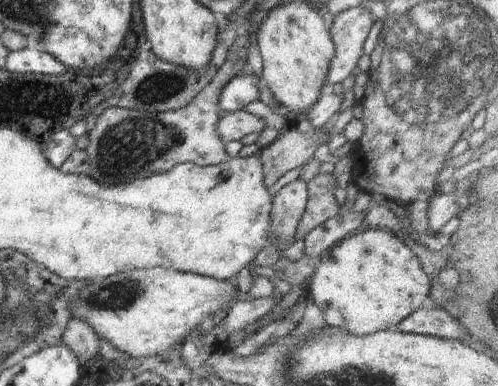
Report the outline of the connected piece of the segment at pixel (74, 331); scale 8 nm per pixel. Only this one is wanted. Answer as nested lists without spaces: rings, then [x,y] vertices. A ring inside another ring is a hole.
[[[71,318],[63,330],[61,340],[62,344],[71,348],[71,352],[75,352],[81,365],[100,356],[99,339],[91,324],[87,324],[85,320]]]

